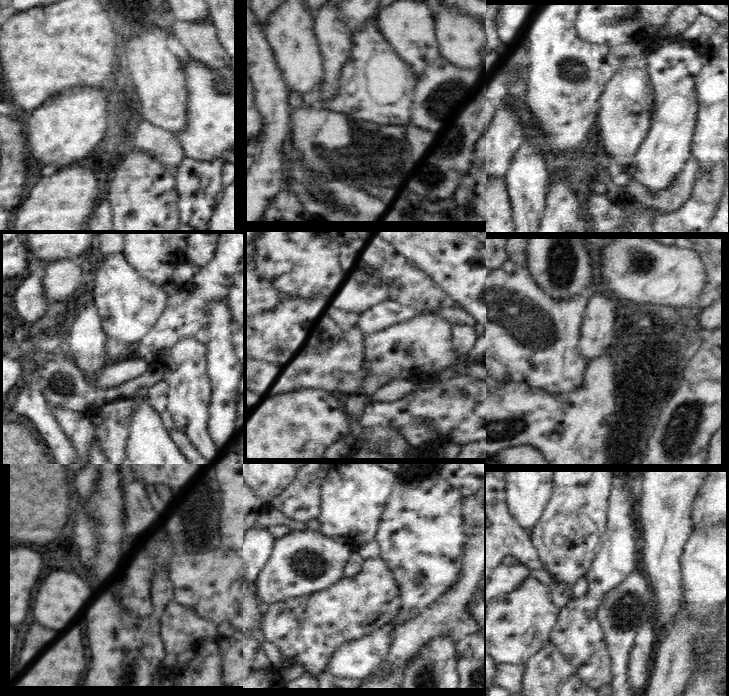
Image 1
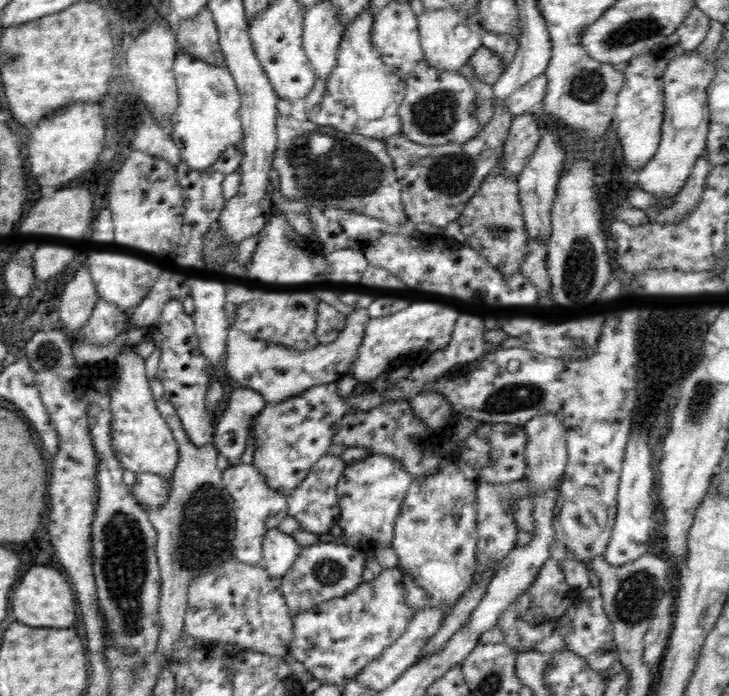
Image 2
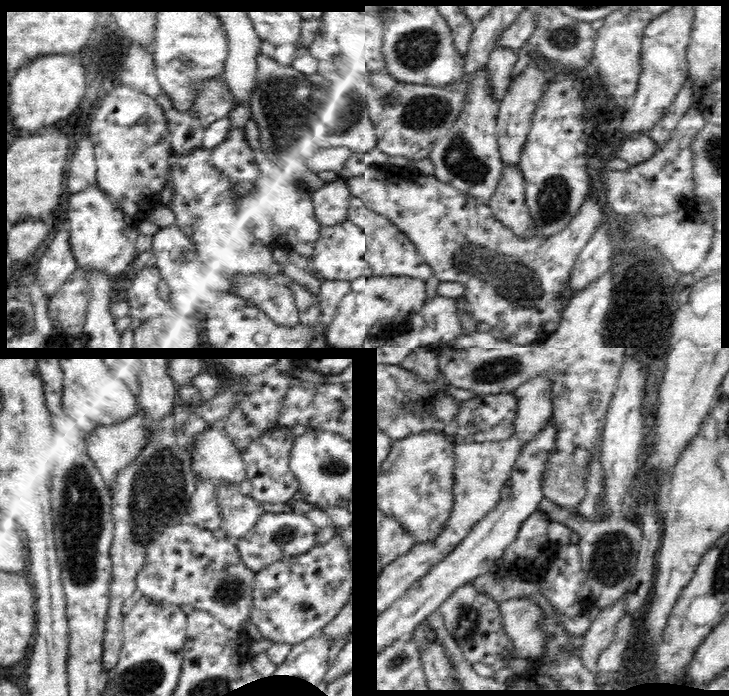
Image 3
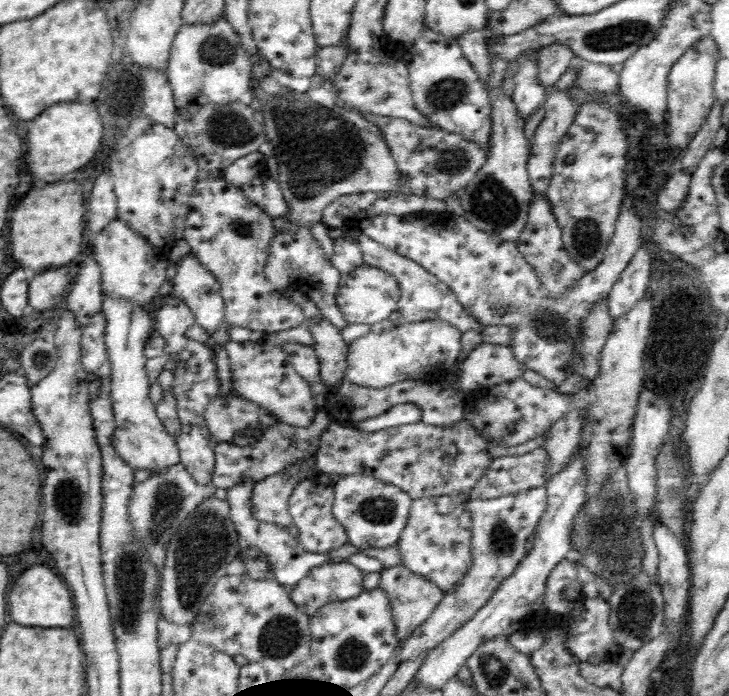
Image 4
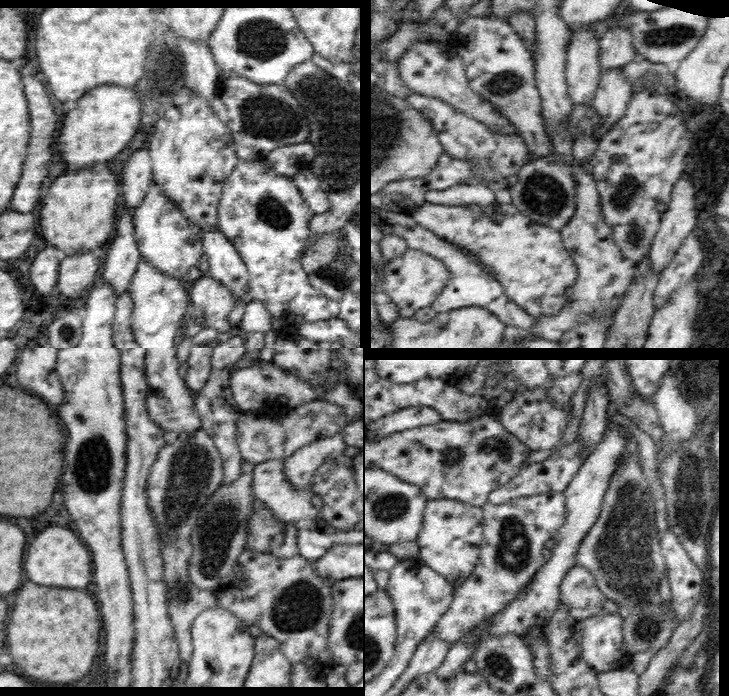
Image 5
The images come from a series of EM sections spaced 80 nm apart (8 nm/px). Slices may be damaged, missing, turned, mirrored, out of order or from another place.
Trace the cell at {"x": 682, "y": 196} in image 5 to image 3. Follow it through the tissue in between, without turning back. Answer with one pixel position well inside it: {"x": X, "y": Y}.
{"x": 513, "y": 284}

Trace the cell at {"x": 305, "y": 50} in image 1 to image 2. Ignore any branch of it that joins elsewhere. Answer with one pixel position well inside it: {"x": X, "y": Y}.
{"x": 276, "y": 35}

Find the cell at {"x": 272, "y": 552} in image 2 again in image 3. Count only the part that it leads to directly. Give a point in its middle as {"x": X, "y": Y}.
{"x": 239, "y": 512}

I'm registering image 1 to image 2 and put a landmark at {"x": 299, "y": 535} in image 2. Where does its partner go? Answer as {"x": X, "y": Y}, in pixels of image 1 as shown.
{"x": 282, "y": 528}

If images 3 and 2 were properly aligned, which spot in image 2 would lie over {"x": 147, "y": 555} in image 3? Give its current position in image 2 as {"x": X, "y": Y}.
{"x": 196, "y": 598}

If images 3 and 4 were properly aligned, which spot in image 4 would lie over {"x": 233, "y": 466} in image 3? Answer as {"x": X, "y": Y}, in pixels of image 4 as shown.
{"x": 277, "y": 515}

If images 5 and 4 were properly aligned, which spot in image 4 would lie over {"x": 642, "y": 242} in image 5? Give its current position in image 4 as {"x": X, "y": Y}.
{"x": 597, "y": 243}

